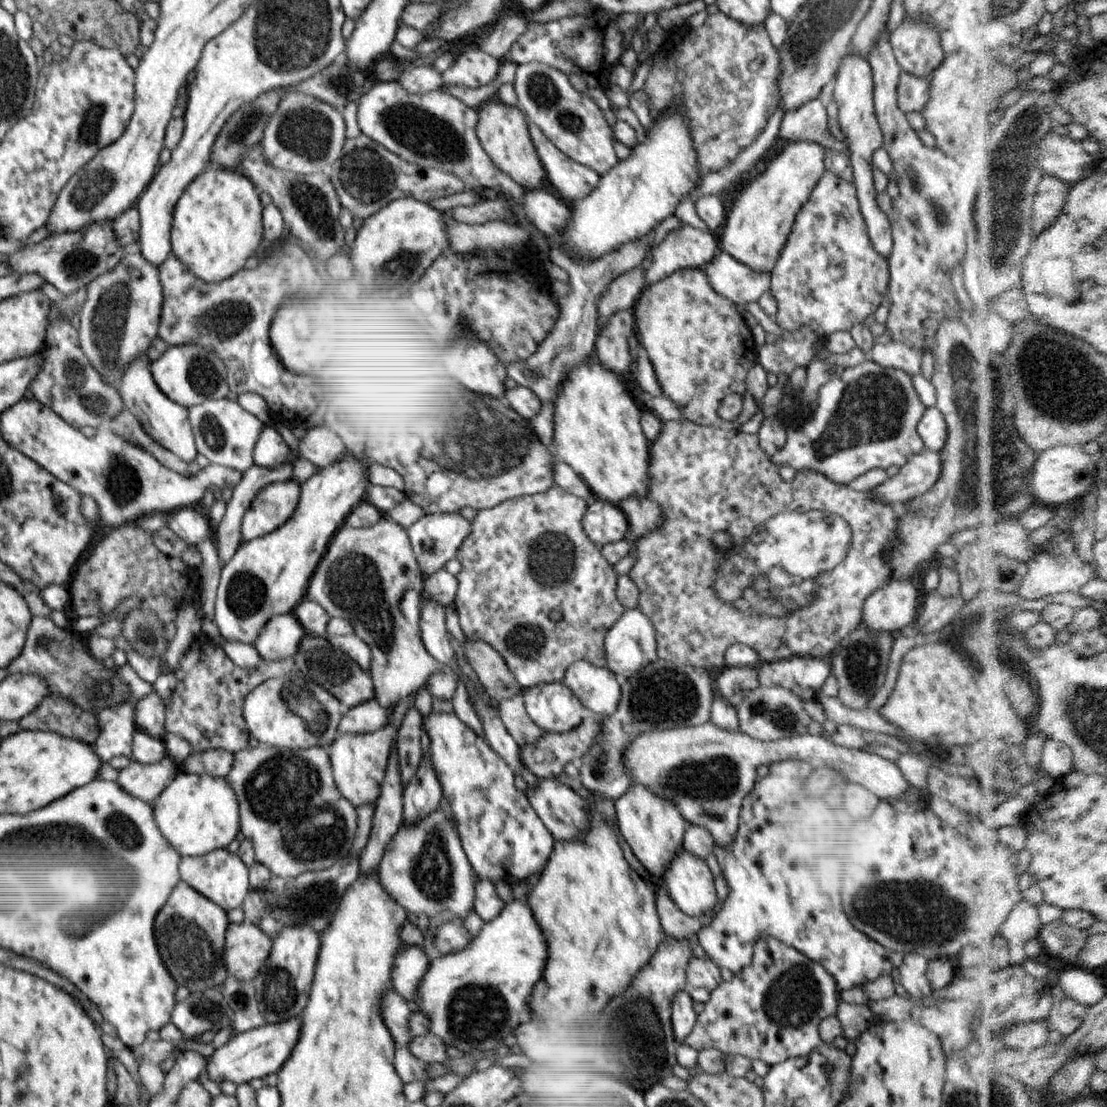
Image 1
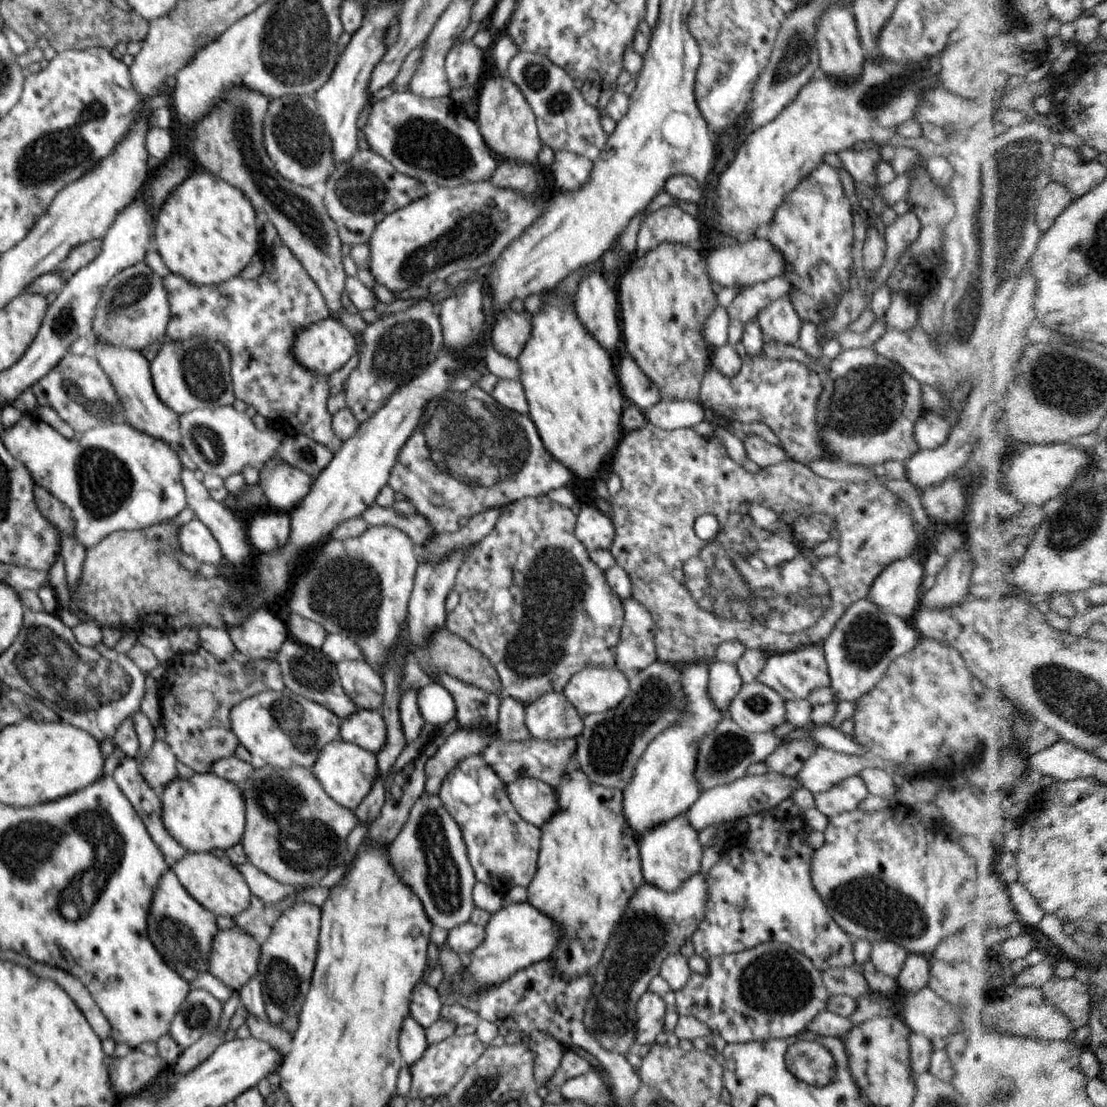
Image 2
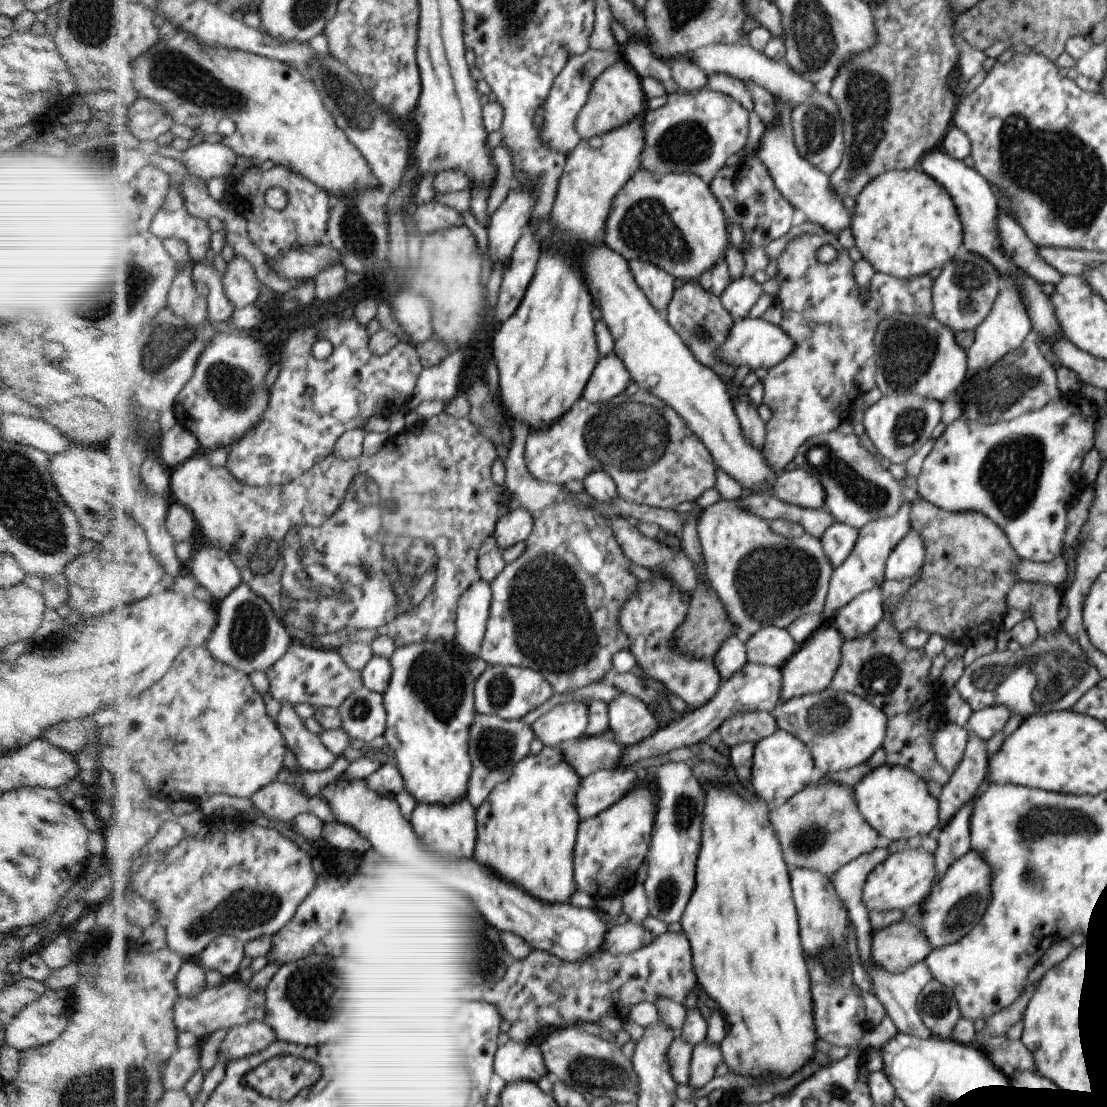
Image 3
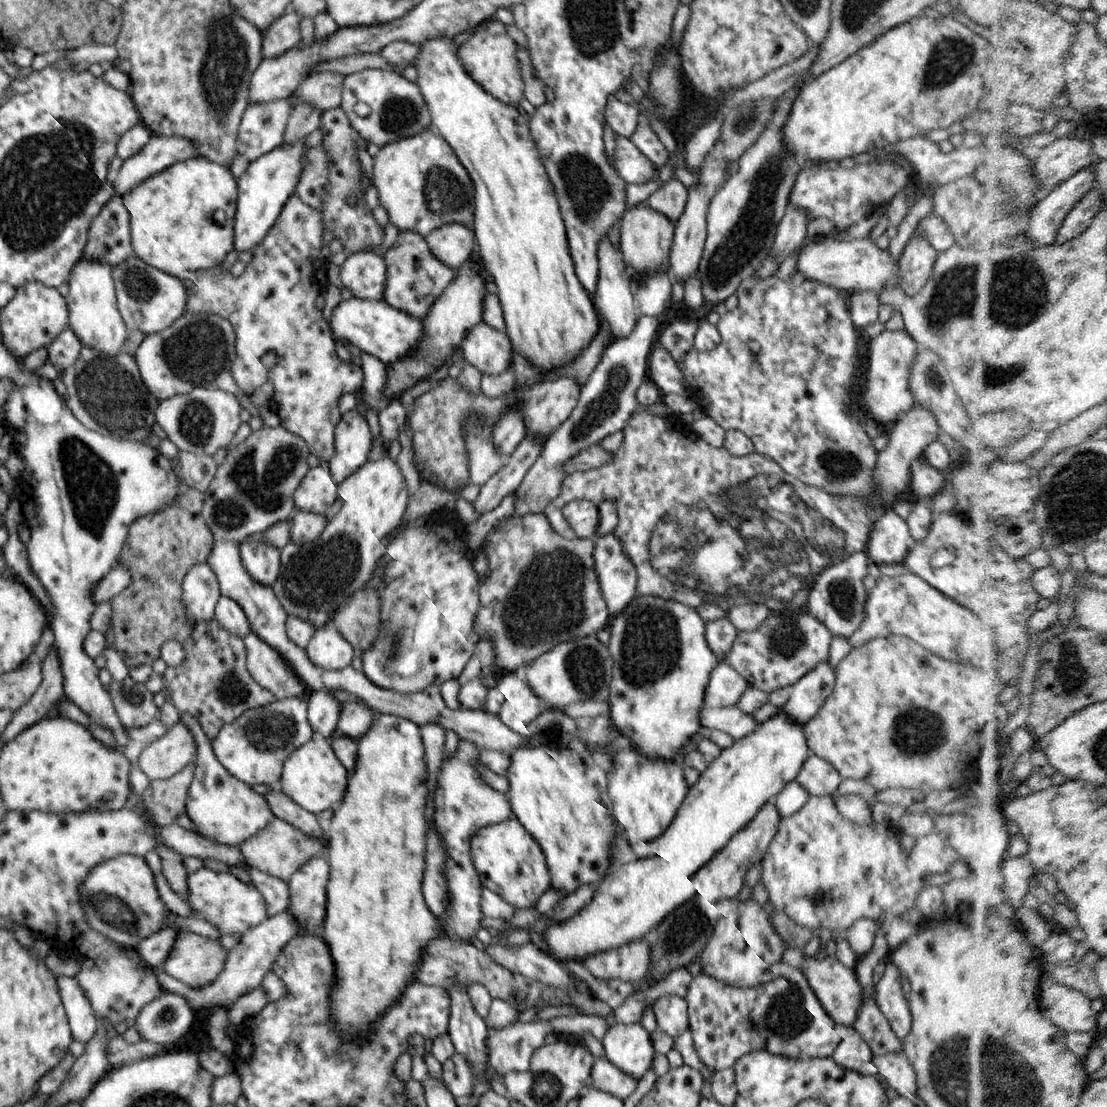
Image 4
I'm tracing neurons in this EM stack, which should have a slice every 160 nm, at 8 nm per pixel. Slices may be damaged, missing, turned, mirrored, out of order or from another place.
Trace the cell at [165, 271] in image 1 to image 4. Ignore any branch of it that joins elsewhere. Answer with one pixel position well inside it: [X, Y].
[271, 321]

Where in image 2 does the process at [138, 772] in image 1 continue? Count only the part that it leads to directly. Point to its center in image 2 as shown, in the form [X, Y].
[159, 770]

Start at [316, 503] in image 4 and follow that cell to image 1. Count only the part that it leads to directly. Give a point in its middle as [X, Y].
[271, 451]

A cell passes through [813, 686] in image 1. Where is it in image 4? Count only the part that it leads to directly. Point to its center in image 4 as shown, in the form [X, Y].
[789, 644]

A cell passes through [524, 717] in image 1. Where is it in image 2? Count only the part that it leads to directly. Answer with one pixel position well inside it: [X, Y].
[511, 719]

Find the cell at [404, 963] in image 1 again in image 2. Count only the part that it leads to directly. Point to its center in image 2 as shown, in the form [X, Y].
[426, 1006]

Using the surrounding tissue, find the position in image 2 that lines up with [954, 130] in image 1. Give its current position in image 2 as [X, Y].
[958, 135]

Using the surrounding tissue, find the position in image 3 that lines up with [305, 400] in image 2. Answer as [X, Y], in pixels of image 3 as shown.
[801, 396]

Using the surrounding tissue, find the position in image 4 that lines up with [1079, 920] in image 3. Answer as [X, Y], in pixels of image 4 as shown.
[26, 936]

